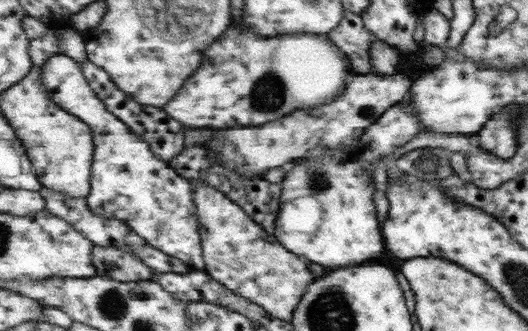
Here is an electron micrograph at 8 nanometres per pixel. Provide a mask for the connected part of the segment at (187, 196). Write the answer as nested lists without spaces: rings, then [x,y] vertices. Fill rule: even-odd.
[[[57,55],[50,58],[42,66],[43,81],[50,99],[55,101],[67,112],[78,116],[86,122],[94,133],[94,164],[92,175],[92,189],[86,197],[90,209],[103,218],[117,218],[126,222],[137,235],[149,240],[151,246],[163,250],[169,256],[183,260],[197,270],[205,270],[203,250],[201,250],[201,224],[198,223],[198,207],[194,203],[194,185],[181,178],[169,164],[151,150],[146,136],[139,136],[129,130],[129,126],[119,120],[115,114],[107,110],[106,104],[95,94],[90,82],[84,75],[81,64],[67,55]]]

